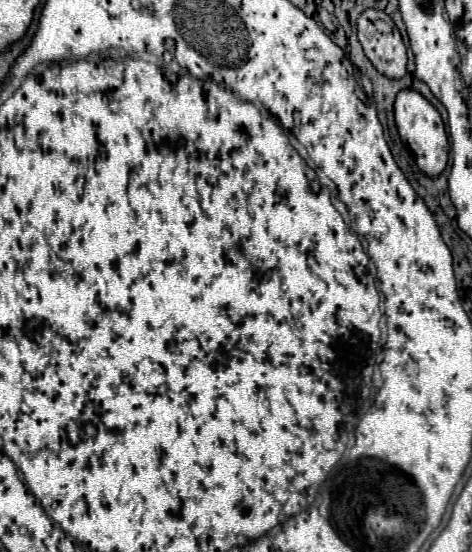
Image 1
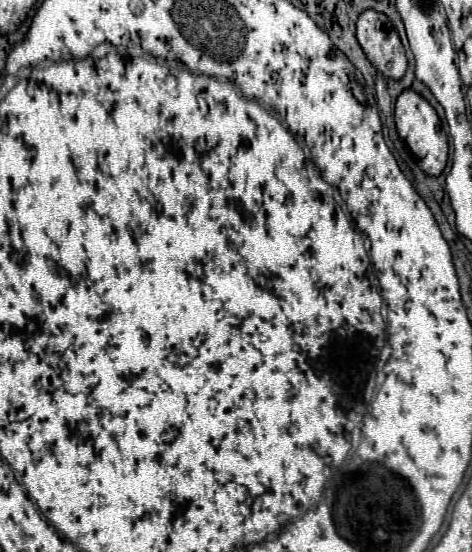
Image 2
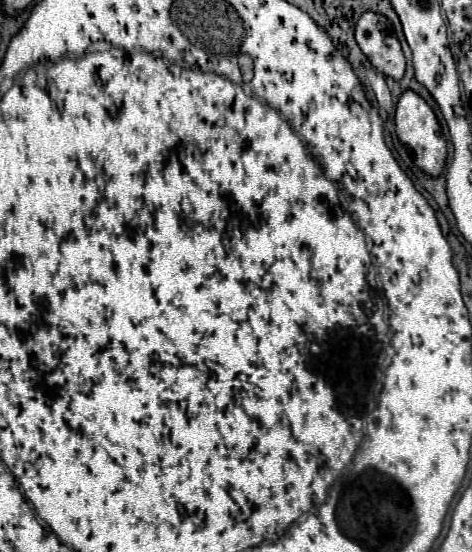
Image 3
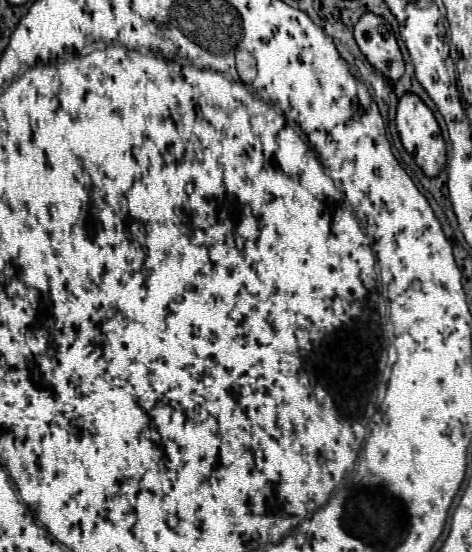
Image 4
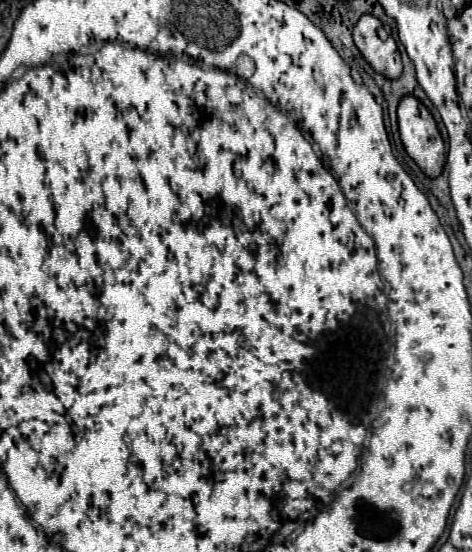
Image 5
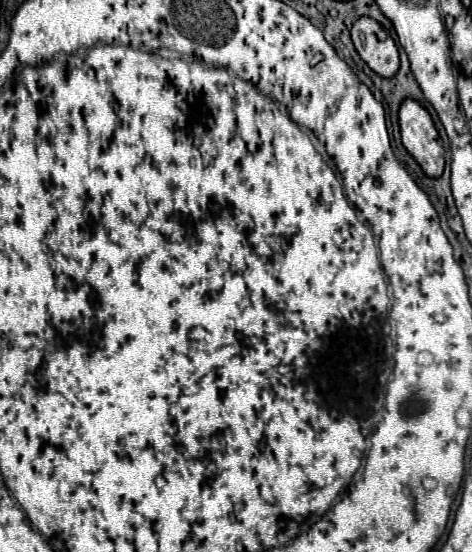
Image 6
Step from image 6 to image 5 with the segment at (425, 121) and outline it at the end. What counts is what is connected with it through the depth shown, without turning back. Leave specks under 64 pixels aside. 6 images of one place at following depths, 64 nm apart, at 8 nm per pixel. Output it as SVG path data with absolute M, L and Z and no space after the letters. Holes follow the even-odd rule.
M404 96L398 106L400 138L408 156L430 176L442 174L446 148L428 108L414 96Z

